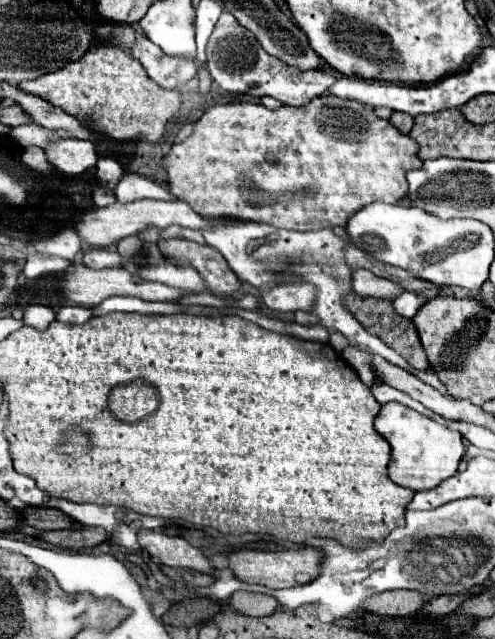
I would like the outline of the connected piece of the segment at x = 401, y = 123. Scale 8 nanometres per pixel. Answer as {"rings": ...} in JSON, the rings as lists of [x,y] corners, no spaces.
{"rings":[[[392,112],[392,116],[390,116],[390,124],[396,126],[402,134],[408,134],[410,128],[414,126],[414,118],[408,116],[408,114],[396,114],[396,112]]]}

